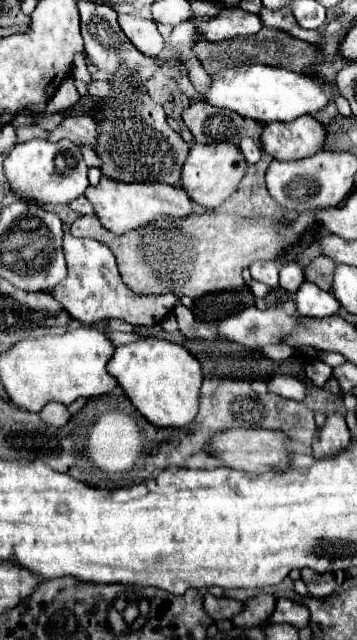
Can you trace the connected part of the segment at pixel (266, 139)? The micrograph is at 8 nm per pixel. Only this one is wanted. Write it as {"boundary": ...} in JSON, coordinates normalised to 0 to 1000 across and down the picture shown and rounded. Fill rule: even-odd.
{"boundary":[[[849,180],[815,192],[748,192],[731,223],[759,245],[821,252],[899,236],[910,208],[910,198],[888,186]]]}

